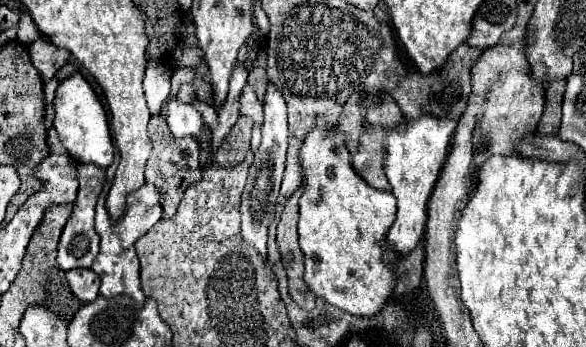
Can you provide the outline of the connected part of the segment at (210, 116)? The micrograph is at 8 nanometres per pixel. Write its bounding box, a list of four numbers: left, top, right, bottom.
[191,99,217,127]

